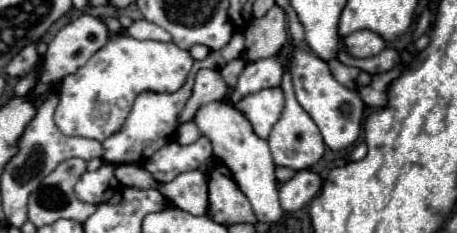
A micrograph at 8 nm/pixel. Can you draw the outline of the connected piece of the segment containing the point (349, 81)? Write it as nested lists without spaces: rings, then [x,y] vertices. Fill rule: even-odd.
[[[332,59],[330,63],[330,71],[332,71],[332,75],[334,75],[334,79],[338,81],[338,83],[342,83],[344,87],[348,87],[348,89],[354,89],[356,87],[356,75],[358,75],[358,71],[360,69],[356,69],[356,67],[346,67],[346,65],[342,65],[338,59]]]

